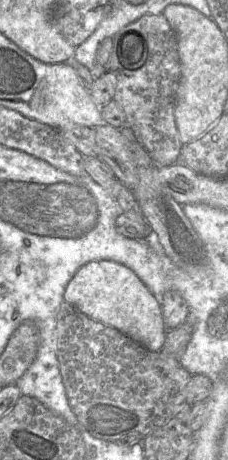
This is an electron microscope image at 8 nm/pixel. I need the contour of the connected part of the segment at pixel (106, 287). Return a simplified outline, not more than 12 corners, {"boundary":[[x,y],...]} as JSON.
{"boundary":[[91,261],[64,301],[152,352],[167,329],[128,267]]}

